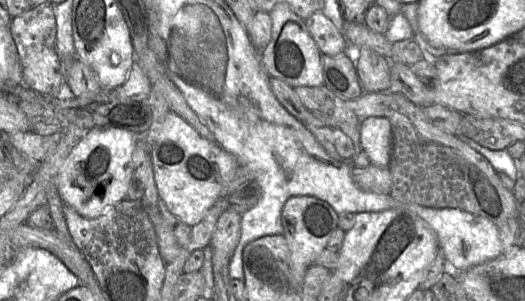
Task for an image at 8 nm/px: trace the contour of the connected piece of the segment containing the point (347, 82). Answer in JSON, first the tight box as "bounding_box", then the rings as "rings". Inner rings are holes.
{"bounding_box":[322,52,364,100],"rings":[[[347,52],[335,56],[322,55],[323,86],[345,100],[356,100],[364,90],[359,82],[355,63]]]}

